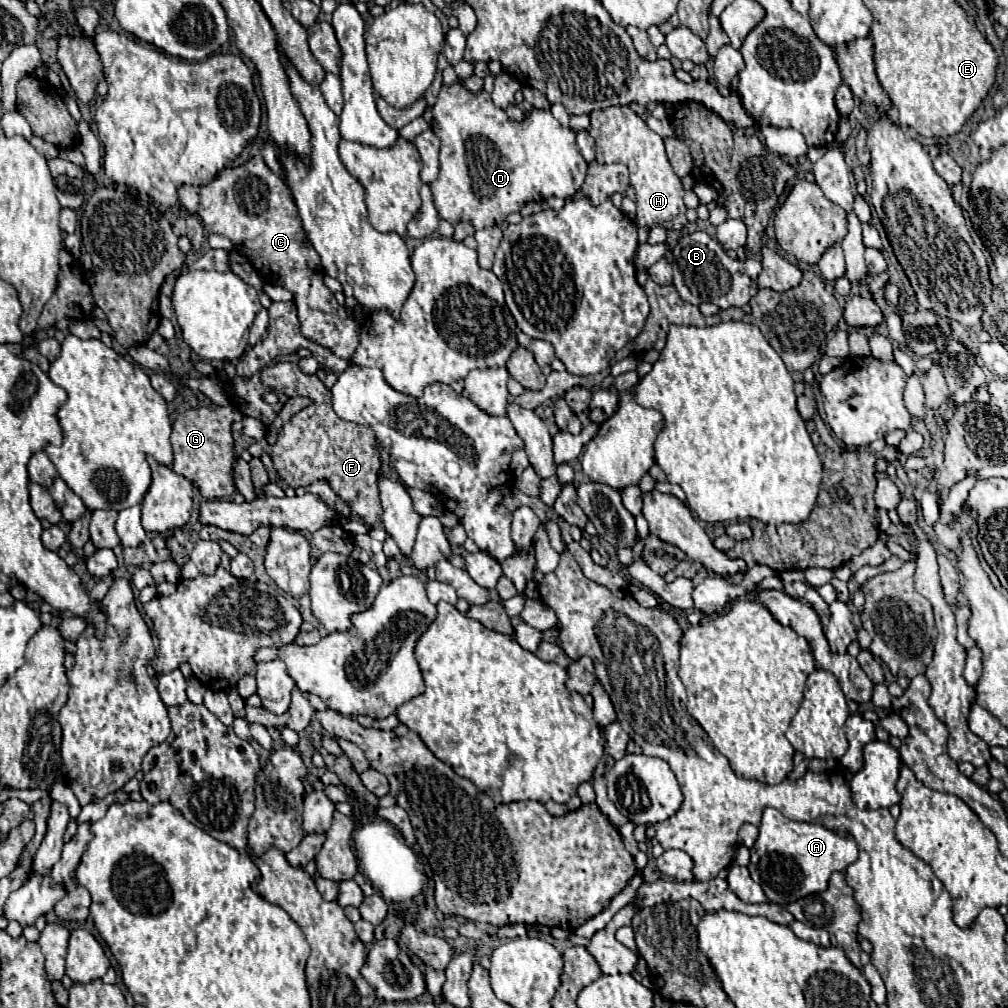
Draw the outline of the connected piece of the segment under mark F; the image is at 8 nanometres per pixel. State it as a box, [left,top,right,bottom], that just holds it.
[260,363,382,525]

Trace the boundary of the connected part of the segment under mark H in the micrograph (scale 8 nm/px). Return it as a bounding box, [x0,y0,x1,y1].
[588,105,688,231]

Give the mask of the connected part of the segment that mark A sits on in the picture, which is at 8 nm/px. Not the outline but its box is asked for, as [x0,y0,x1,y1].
[748,807,858,905]

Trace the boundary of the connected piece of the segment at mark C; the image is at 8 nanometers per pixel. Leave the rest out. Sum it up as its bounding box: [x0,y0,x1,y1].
[178,157,360,357]

